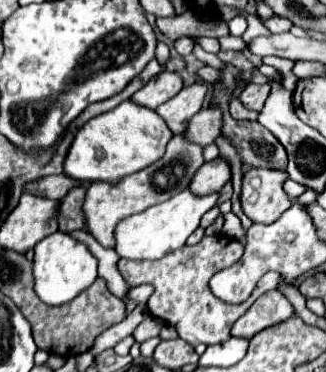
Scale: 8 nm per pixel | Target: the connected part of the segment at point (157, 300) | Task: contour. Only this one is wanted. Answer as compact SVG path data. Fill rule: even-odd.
M205 235L197 245L185 245L179 251L167 253L163 259L157 261L119 261L119 271L125 277L129 287L137 287L143 283L149 283L155 287L153 295L147 301L149 313L155 319L161 319L167 325L173 325L183 341L197 347L199 343L215 345L227 341L231 335L231 325L253 305L257 297L261 297L265 291L277 289L279 285L279 273L269 271L259 279L255 291L249 295L247 301L239 305L223 303L219 297L215 297L209 289L209 279L219 273L221 269L227 269L235 265L243 255L243 247L239 241L223 235Z

